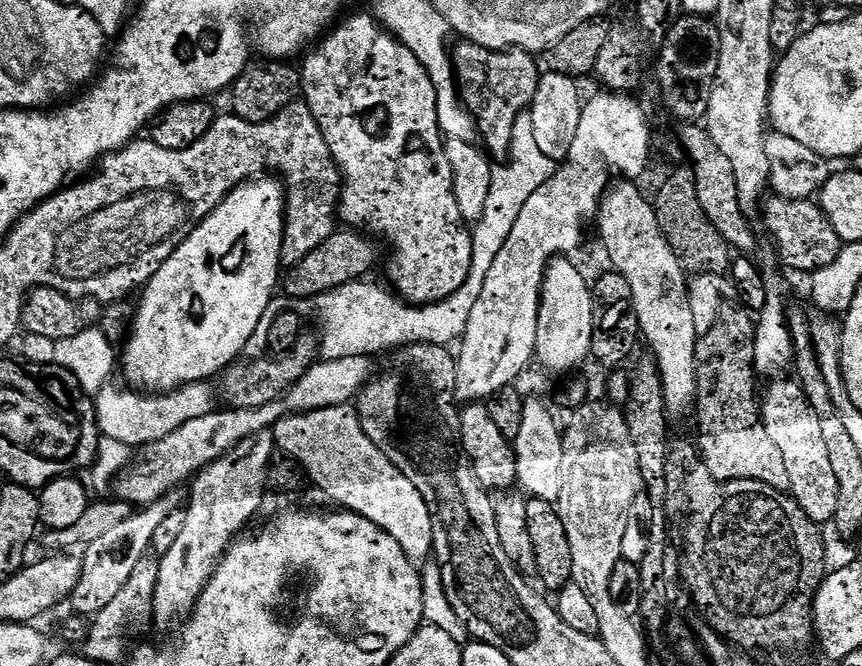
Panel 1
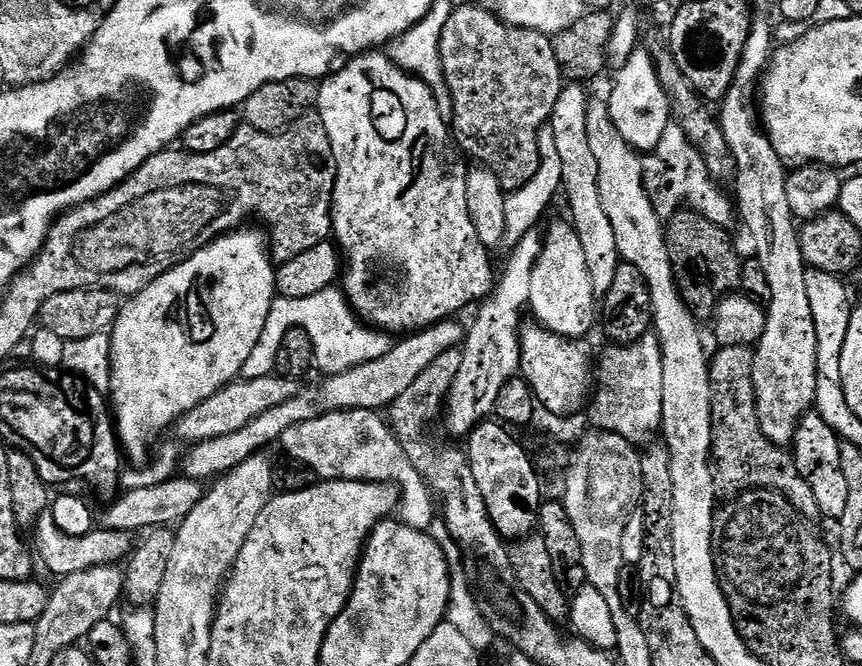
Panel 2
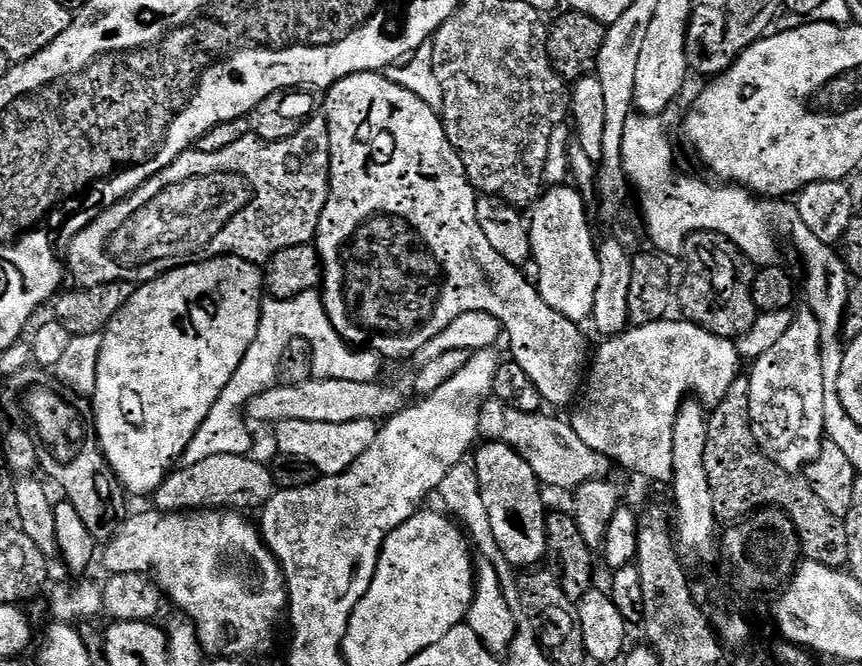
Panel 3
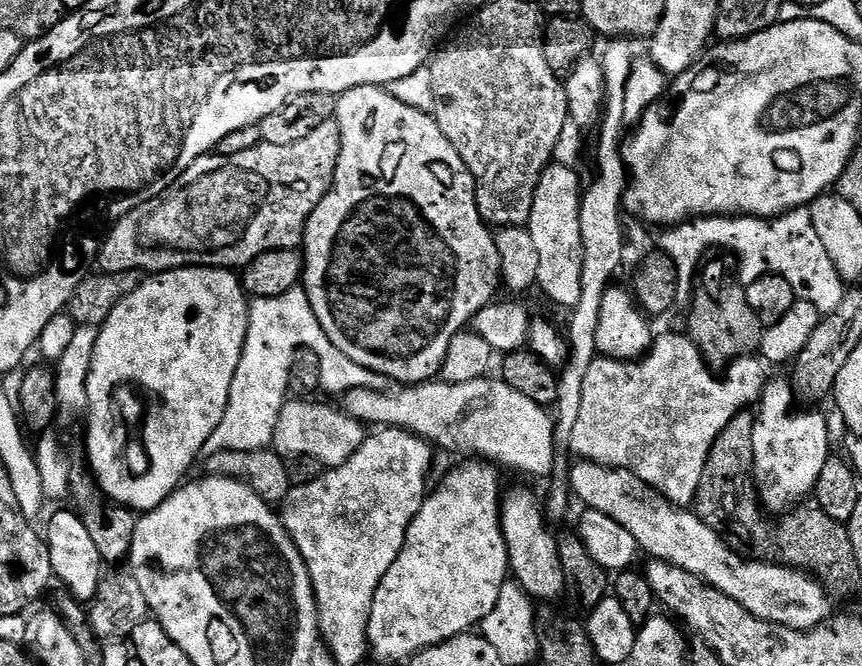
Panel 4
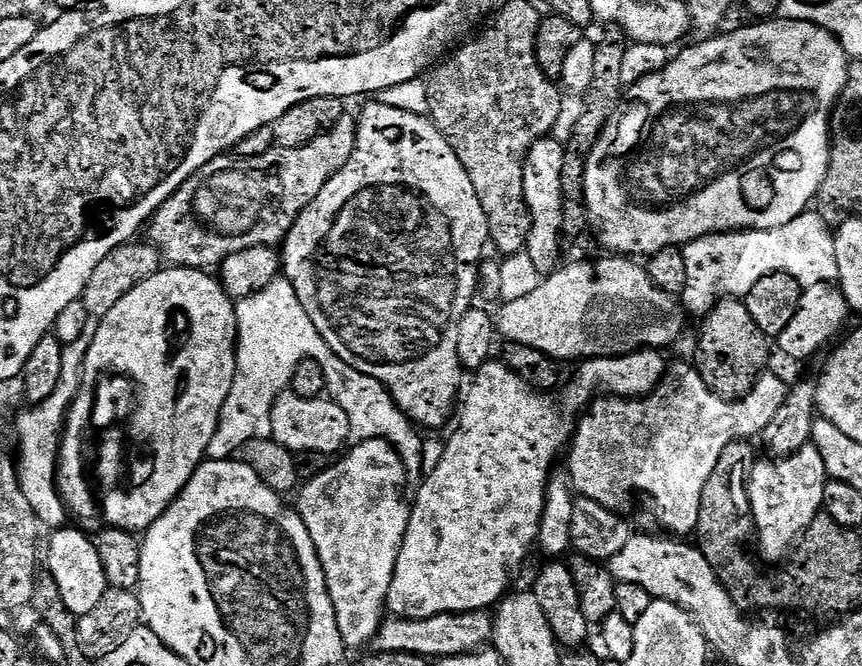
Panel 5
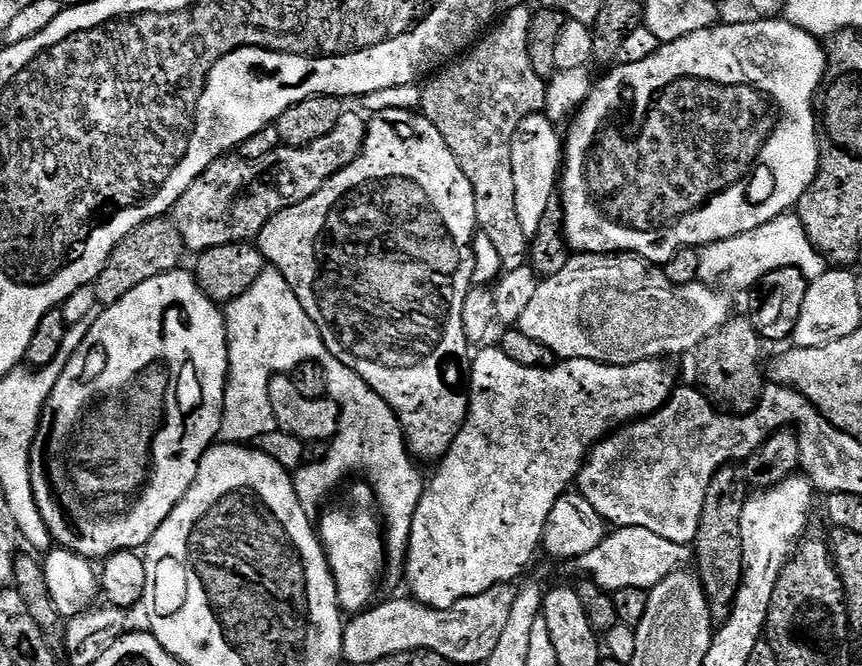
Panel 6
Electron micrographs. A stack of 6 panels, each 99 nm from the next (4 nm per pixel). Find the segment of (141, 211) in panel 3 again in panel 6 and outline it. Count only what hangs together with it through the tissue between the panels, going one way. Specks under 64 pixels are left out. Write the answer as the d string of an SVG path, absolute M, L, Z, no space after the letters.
M346 114L331 134L304 148L281 146L275 152L263 156L261 160L221 158L214 161L176 202L174 223L180 229L185 245L191 251L193 248L193 253L199 254L205 252L207 248L255 241L268 220L274 218L283 208L293 208L295 204L302 203L308 196L315 194L319 188L323 188L325 182L335 172L341 172L343 168L348 167L360 155L365 140L365 121L363 119L360 121L352 114Z

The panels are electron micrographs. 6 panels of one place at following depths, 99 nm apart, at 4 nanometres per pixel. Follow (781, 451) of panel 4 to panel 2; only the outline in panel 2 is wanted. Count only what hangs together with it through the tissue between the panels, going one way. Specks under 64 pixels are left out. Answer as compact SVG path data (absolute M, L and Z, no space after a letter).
M760 32L748 36L734 82L719 105L718 119L736 160L736 210L754 240L754 254L768 278L771 292L766 306L765 331L754 348L756 413L768 440L784 448L793 443L800 418L815 405L817 340L807 290L808 268L786 195L788 170L758 119L758 85L768 70L773 51L773 36L760 36Z

